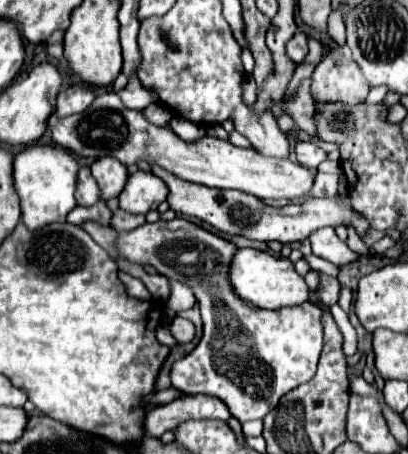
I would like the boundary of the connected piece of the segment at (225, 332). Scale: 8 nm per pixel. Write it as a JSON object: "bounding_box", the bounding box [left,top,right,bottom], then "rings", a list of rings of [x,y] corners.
{"bounding_box":[116,217,324,423],"rings":[[[176,217],[174,221],[160,219],[156,223],[144,223],[142,227],[120,233],[116,239],[116,249],[118,249],[118,255],[130,263],[136,263],[142,267],[152,265],[160,275],[186,283],[194,291],[200,303],[204,333],[196,349],[172,365],[172,371],[170,371],[172,387],[188,395],[202,393],[202,395],[218,397],[220,401],[226,403],[232,417],[236,417],[240,423],[246,423],[252,419],[264,419],[266,413],[270,413],[278,405],[282,395],[286,395],[290,389],[314,377],[318,357],[322,351],[322,337],[324,337],[322,309],[316,303],[306,301],[302,305],[280,307],[278,311],[266,311],[246,301],[240,301],[228,285],[228,265],[236,251],[236,247],[230,241],[186,219]]]}

